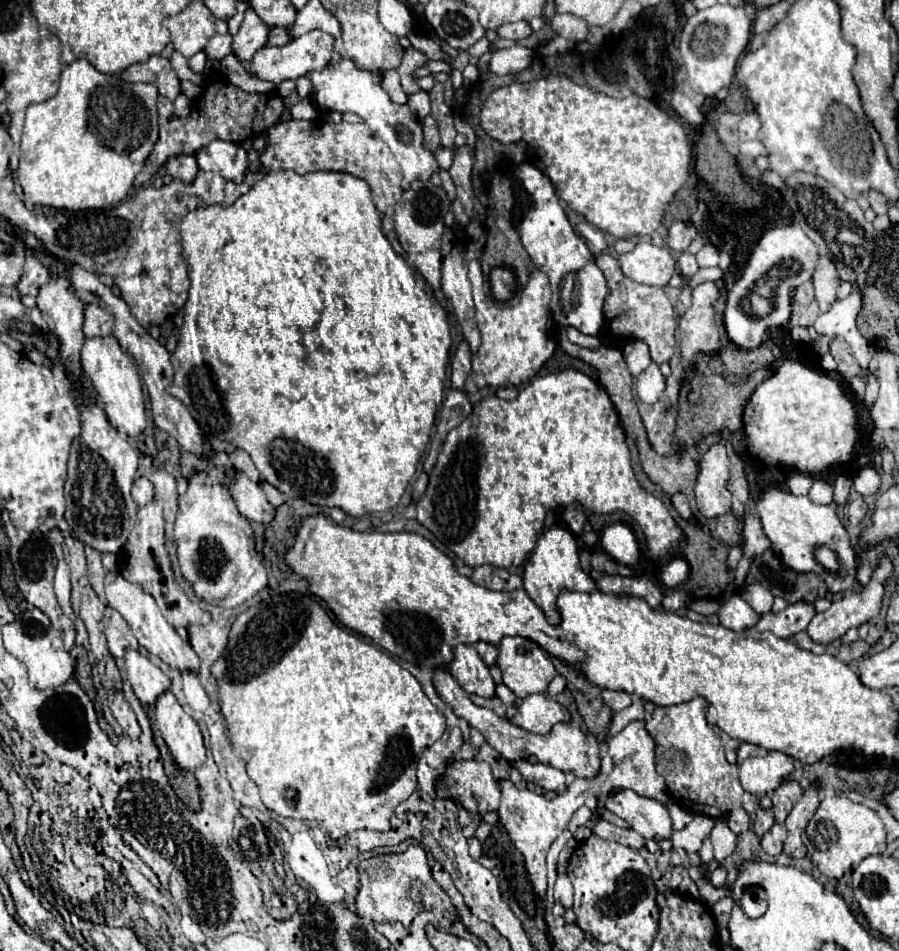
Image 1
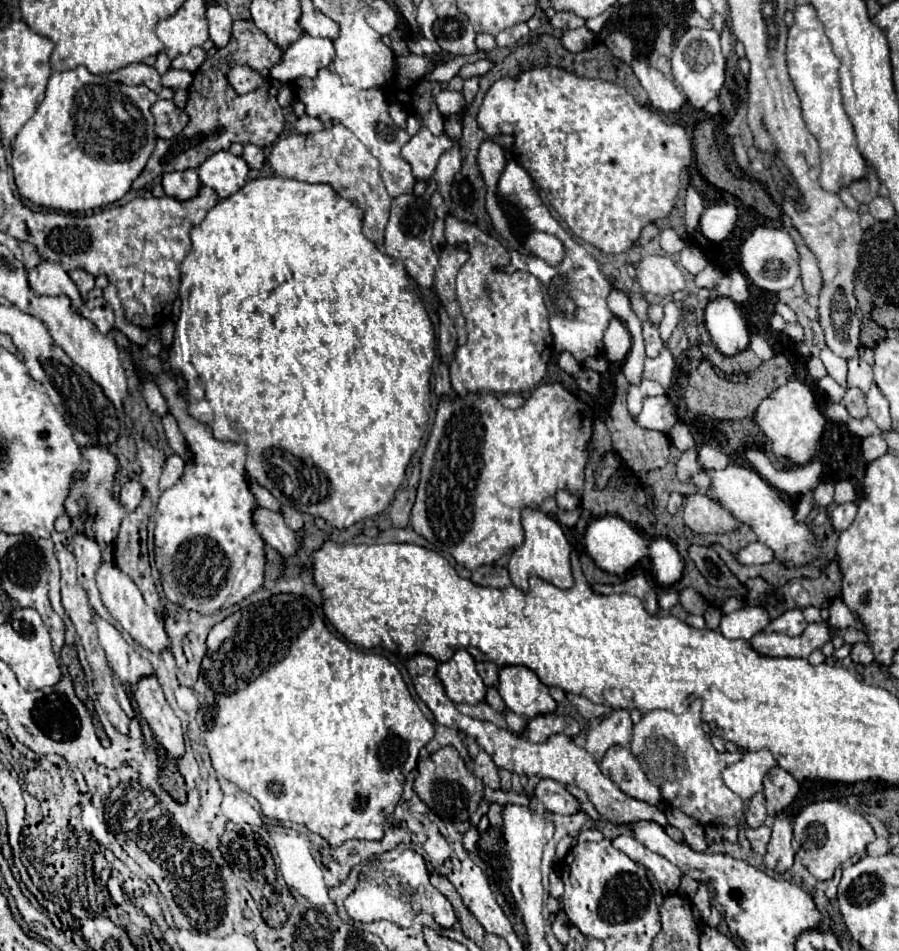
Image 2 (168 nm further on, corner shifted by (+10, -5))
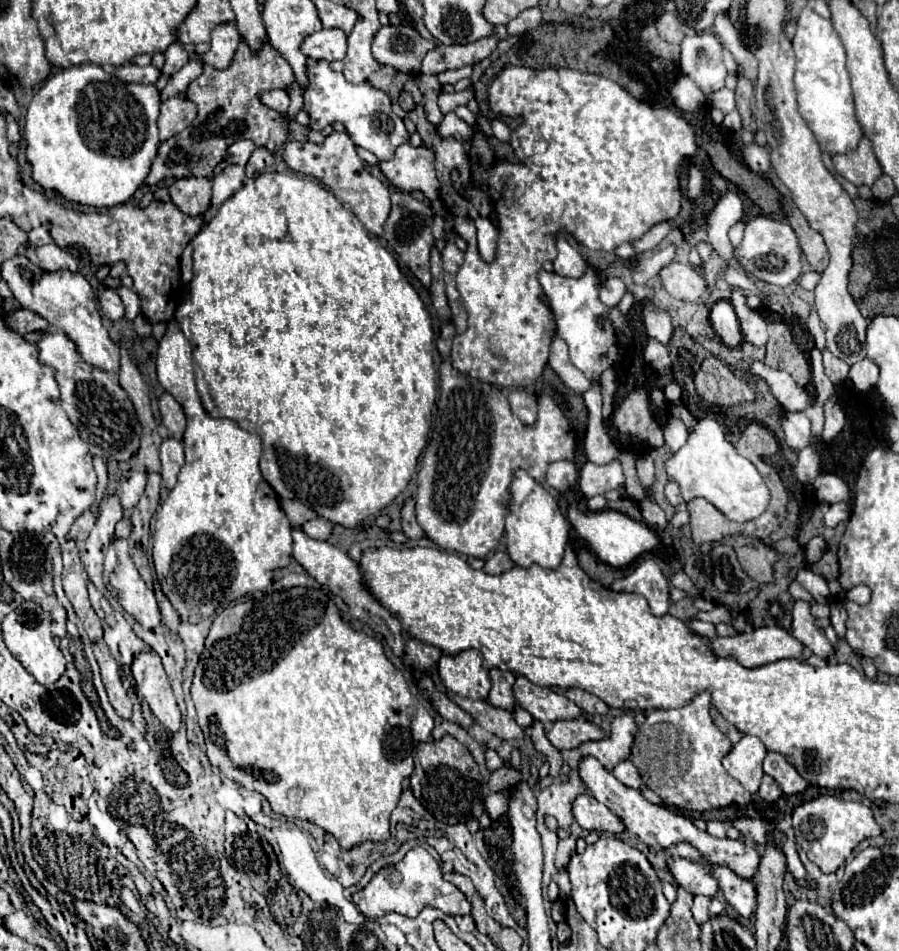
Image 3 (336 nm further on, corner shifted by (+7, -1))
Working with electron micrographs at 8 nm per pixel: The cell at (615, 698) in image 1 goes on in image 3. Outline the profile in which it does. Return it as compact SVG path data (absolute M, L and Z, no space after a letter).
M568 688L566 692L566 698L570 698L572 702L576 702L584 712L588 712L590 716L596 716L596 714L606 714L608 712L608 706L606 702L602 702L598 696L590 694L590 692L584 692L580 688Z

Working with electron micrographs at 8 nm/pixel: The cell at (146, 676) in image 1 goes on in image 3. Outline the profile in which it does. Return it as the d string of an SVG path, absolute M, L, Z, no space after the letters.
M88 582L88 594L90 594L92 608L96 610L98 618L102 620L104 640L110 648L110 654L116 658L118 664L130 666L138 652L148 650L148 644L134 634L132 626L124 620L122 612L114 610L110 606L110 602L102 596L102 592L92 582Z

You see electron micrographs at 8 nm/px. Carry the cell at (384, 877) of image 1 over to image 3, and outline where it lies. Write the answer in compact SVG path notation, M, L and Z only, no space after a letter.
M422 846L412 848L398 864L382 868L364 890L360 890L352 896L352 900L360 908L360 912L372 920L376 920L388 912L398 912L398 914L414 918L426 906L440 908L448 916L464 916L464 914L470 914L470 910L472 910L466 896L454 884L450 884L442 878L440 864Z

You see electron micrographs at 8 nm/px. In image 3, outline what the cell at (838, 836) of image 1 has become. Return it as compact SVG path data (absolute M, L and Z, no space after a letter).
M827 794L798 806L792 814L792 826L798 846L826 874L836 872L864 838L880 836L880 826L868 806L860 802L846 802L840 796Z

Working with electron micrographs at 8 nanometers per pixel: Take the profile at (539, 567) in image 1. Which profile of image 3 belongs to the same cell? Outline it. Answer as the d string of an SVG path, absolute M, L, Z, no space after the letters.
M524 468L514 470L514 480L508 488L508 514L506 514L506 544L510 558L518 564L528 568L530 564L540 564L544 568L556 568L562 562L564 548L568 544L570 524L562 516L554 496Z

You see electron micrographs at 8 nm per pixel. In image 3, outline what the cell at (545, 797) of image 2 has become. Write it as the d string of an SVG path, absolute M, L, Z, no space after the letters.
M590 794L578 796L578 800L574 802L574 818L588 832L620 834L626 830L624 822Z

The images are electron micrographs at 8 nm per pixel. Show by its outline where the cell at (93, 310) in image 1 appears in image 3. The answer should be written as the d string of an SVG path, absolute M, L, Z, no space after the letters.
M106 288L100 294L100 308L102 308L104 316L110 320L120 320L124 316L124 304L122 304L120 296L116 294L116 290L112 290L112 288Z

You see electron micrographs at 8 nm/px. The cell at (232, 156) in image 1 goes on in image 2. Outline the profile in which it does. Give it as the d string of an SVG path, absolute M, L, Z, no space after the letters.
M215 152L199 168L197 174L205 186L211 186L221 198L239 192L247 182L249 166L241 156L225 152Z

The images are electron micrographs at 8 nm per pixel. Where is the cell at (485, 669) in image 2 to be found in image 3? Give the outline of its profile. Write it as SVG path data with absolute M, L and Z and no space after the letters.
M498 668L490 670L490 678L492 678L492 690L488 694L488 702L496 708L504 708L508 712L512 712L516 708L516 698L512 694L512 686L516 676L512 672L504 672Z

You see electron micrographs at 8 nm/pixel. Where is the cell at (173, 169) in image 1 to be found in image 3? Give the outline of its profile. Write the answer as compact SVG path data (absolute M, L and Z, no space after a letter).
M180 178L170 186L172 202L188 216L202 216L212 198L212 182L208 178Z

